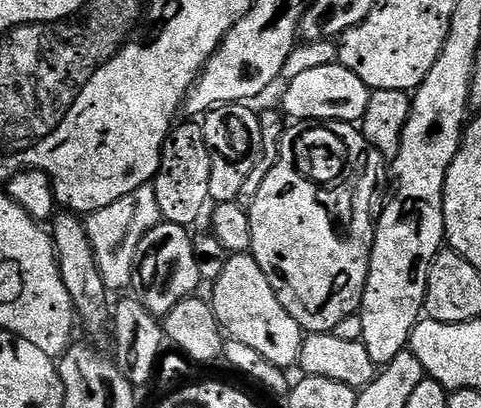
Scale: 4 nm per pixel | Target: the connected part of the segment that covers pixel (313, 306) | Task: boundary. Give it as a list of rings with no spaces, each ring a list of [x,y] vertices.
[[[298,120],[290,124],[294,126],[287,125],[282,135],[282,145],[278,147],[278,159],[272,163],[268,176],[264,176],[264,184],[260,184],[254,201],[248,206],[252,224],[252,244],[249,253],[254,255],[256,264],[260,264],[264,276],[268,276],[268,284],[272,284],[288,316],[292,316],[292,320],[300,323],[303,331],[311,334],[329,334],[334,331],[336,324],[340,324],[340,320],[355,313],[361,307],[364,284],[368,280],[368,264],[376,225],[375,215],[373,213],[370,215],[370,205],[374,202],[374,189],[378,186],[378,173],[382,170],[384,159],[380,152],[376,152],[376,148],[372,148],[372,144],[368,144],[368,140],[357,125],[353,125],[351,130],[346,130],[349,124],[339,122],[337,126],[321,126],[321,124],[305,126],[302,120]]]

